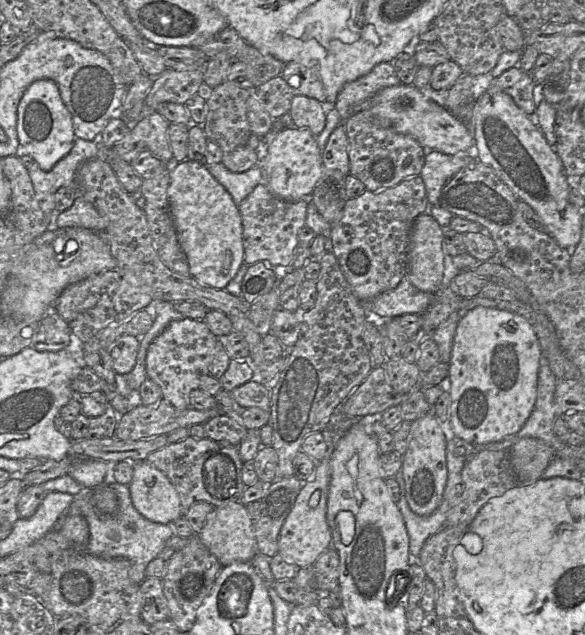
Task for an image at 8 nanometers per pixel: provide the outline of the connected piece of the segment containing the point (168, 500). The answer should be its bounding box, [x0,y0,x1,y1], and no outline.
[128,462,182,524]

